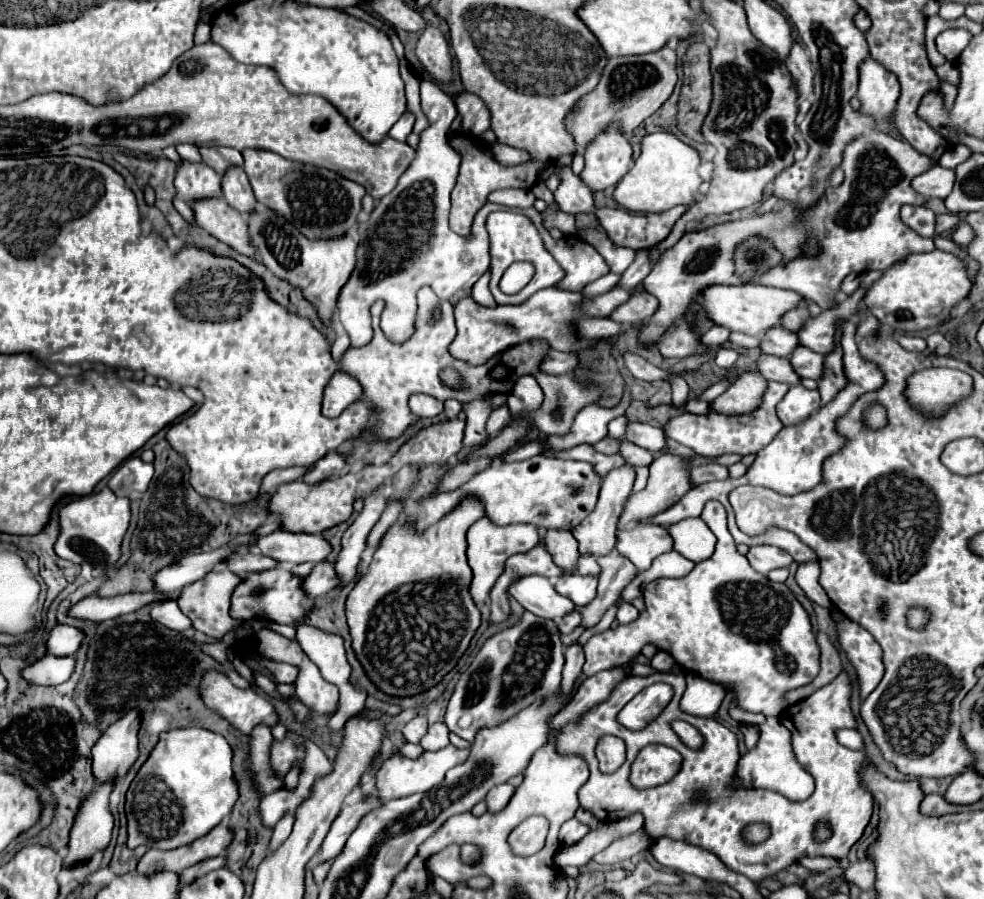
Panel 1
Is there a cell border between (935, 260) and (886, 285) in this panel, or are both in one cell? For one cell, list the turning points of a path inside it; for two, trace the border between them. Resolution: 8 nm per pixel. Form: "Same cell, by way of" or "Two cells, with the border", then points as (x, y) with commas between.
Same cell, by way of (886, 283)

